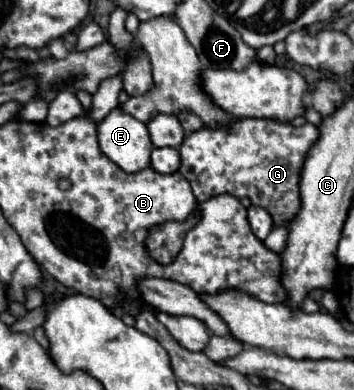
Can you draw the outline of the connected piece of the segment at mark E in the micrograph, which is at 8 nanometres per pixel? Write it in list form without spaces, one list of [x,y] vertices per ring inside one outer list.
[[[114,109],[98,125],[98,143],[104,155],[126,173],[150,167],[152,141],[148,127],[120,109]]]

